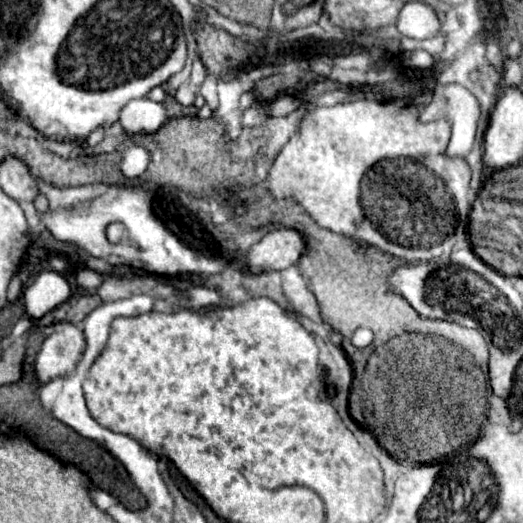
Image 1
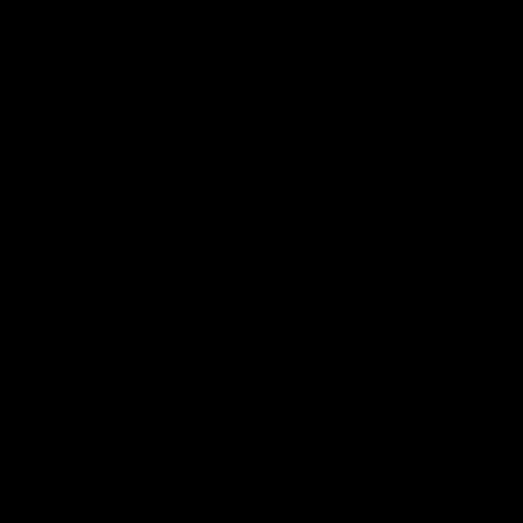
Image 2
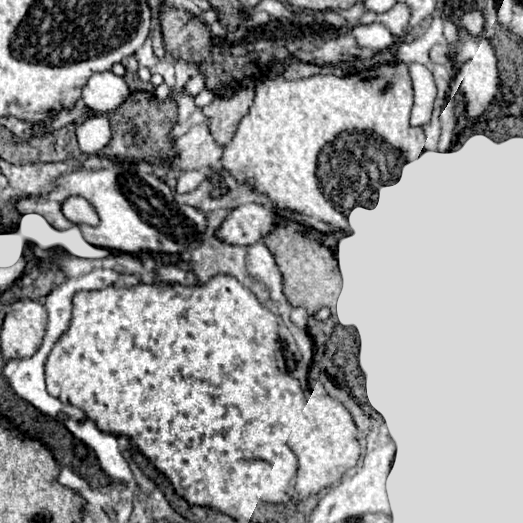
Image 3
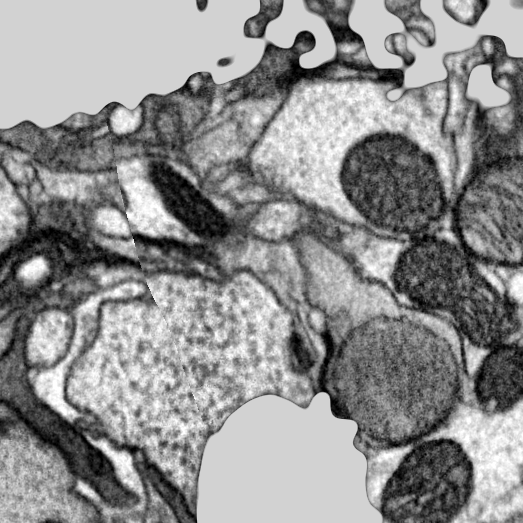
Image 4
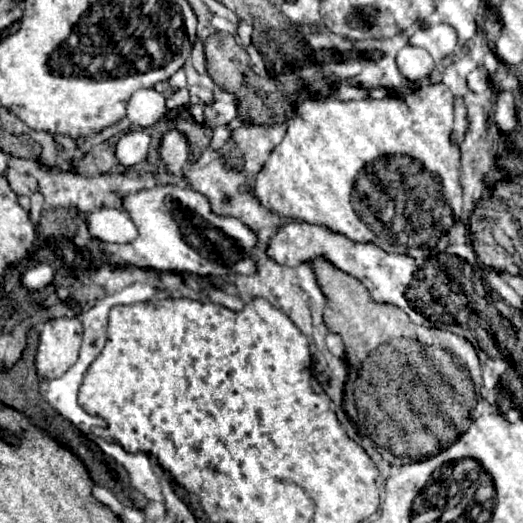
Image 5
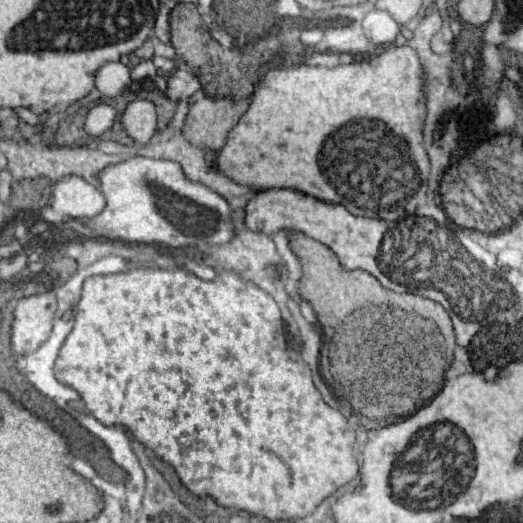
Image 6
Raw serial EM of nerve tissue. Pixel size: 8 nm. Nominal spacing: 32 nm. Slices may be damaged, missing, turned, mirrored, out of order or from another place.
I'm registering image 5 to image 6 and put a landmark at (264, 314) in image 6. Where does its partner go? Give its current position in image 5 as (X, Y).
(291, 346)

